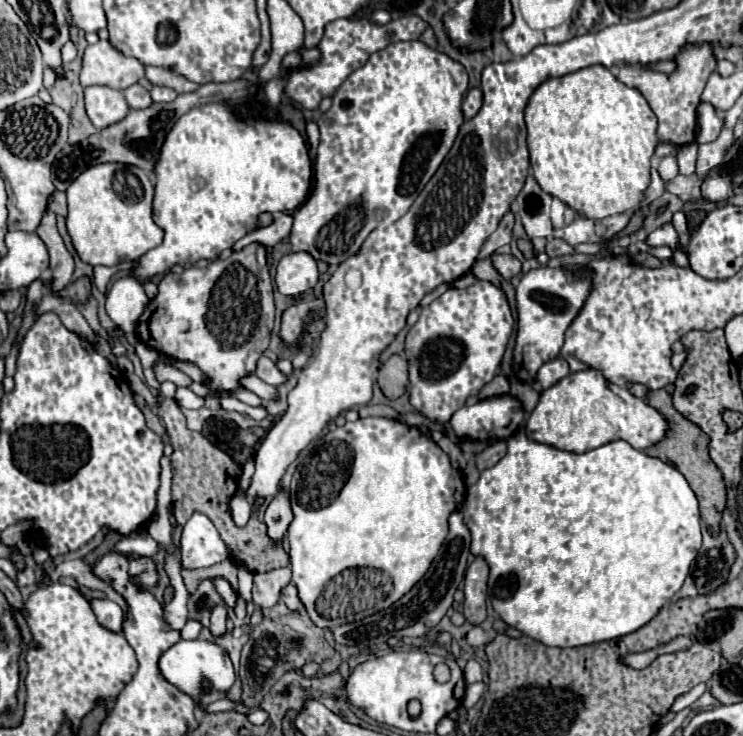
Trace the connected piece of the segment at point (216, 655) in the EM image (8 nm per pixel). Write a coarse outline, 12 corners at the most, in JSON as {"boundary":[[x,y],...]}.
{"boundary":[[180,640],[162,676],[192,698],[230,690],[236,674],[214,642]]}

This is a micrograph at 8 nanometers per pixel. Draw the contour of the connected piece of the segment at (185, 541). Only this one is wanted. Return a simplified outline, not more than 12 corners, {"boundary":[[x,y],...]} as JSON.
{"boundary":[[196,512],[180,536],[182,568],[230,558],[216,526]]}

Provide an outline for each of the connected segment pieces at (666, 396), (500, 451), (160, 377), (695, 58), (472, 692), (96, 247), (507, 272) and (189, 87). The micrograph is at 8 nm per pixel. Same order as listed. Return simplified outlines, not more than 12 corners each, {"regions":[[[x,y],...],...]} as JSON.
{"regions":[[[668,388],[646,402],[668,422],[646,454],[672,464],[716,536],[726,486],[708,456],[708,436],[672,406]],[[506,442],[488,446],[476,458],[478,470],[494,466],[506,454]],[[156,360],[158,382],[170,380],[176,386],[190,388],[192,380],[174,366]],[[686,44],[676,70],[624,66],[618,80],[642,92],[658,140],[696,138],[696,108],[716,68],[710,44]],[[482,682],[468,684],[462,706],[472,708],[484,694]],[[98,164],[66,190],[80,260],[114,266],[162,242],[154,184]],[[494,254],[494,266],[506,280],[520,274],[520,260]],[[146,66],[154,86],[178,94],[198,90],[198,84],[168,68]]]}

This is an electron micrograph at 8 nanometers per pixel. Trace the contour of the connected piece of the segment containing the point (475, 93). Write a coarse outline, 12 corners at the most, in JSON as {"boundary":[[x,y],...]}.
{"boundary":[[468,90],[462,110],[472,118],[482,106],[482,90]]}

